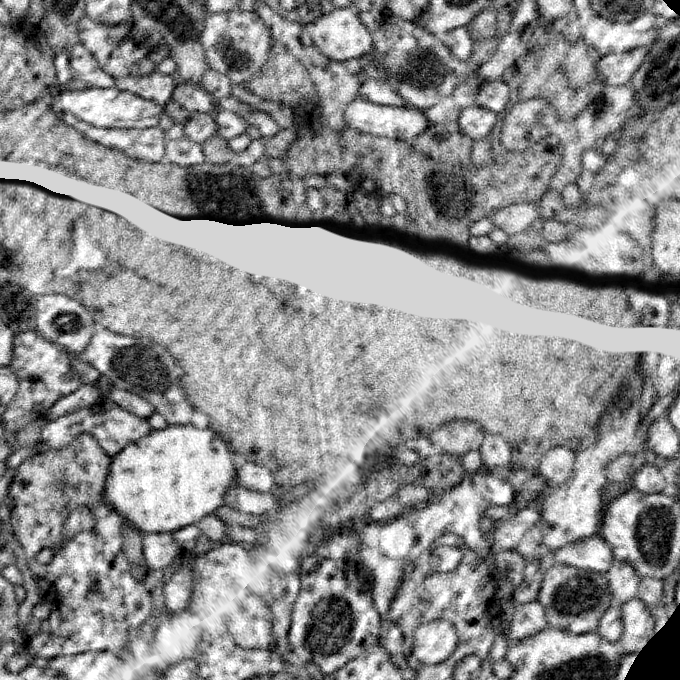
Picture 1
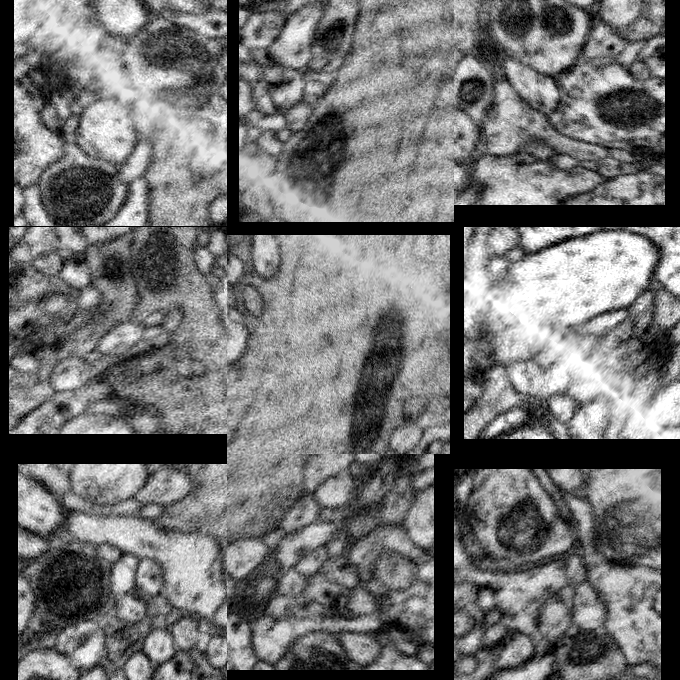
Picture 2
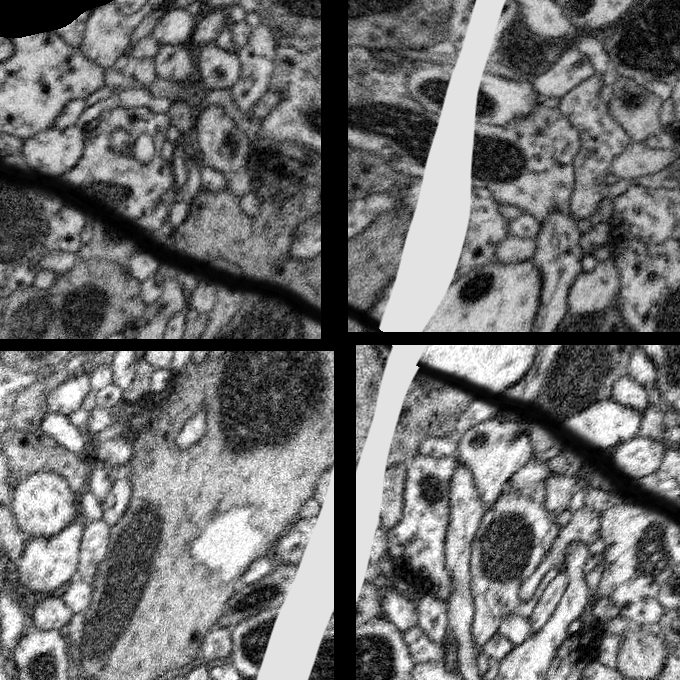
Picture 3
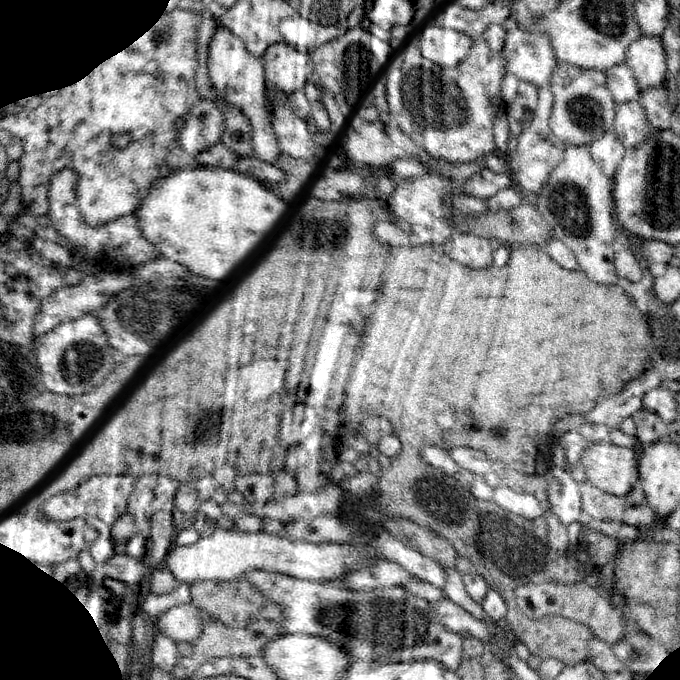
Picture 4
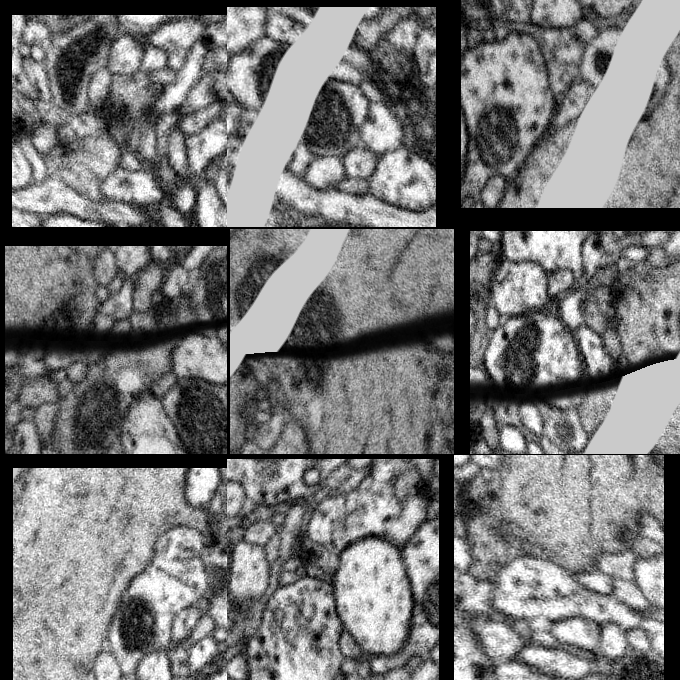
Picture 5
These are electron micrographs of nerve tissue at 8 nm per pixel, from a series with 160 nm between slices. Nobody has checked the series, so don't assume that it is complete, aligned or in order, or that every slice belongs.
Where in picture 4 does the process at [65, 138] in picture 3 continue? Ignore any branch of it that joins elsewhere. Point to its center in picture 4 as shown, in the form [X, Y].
[309, 664]

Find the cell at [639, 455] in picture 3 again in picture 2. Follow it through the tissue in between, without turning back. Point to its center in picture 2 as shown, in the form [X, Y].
[587, 429]

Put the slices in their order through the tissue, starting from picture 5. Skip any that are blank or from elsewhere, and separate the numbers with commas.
5, 2, 1, 4, 3

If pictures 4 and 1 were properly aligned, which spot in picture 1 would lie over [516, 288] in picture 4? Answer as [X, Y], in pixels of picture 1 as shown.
[513, 414]

